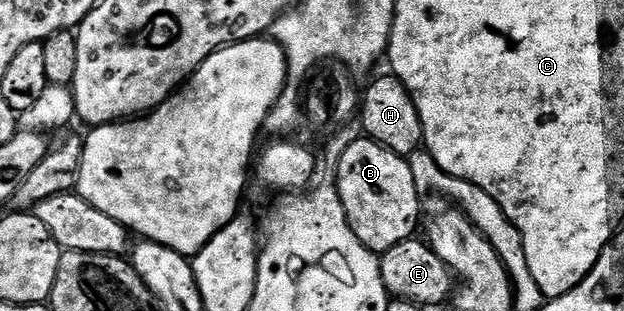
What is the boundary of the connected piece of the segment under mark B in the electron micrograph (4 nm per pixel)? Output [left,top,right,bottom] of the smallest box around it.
[335,137,423,253]

